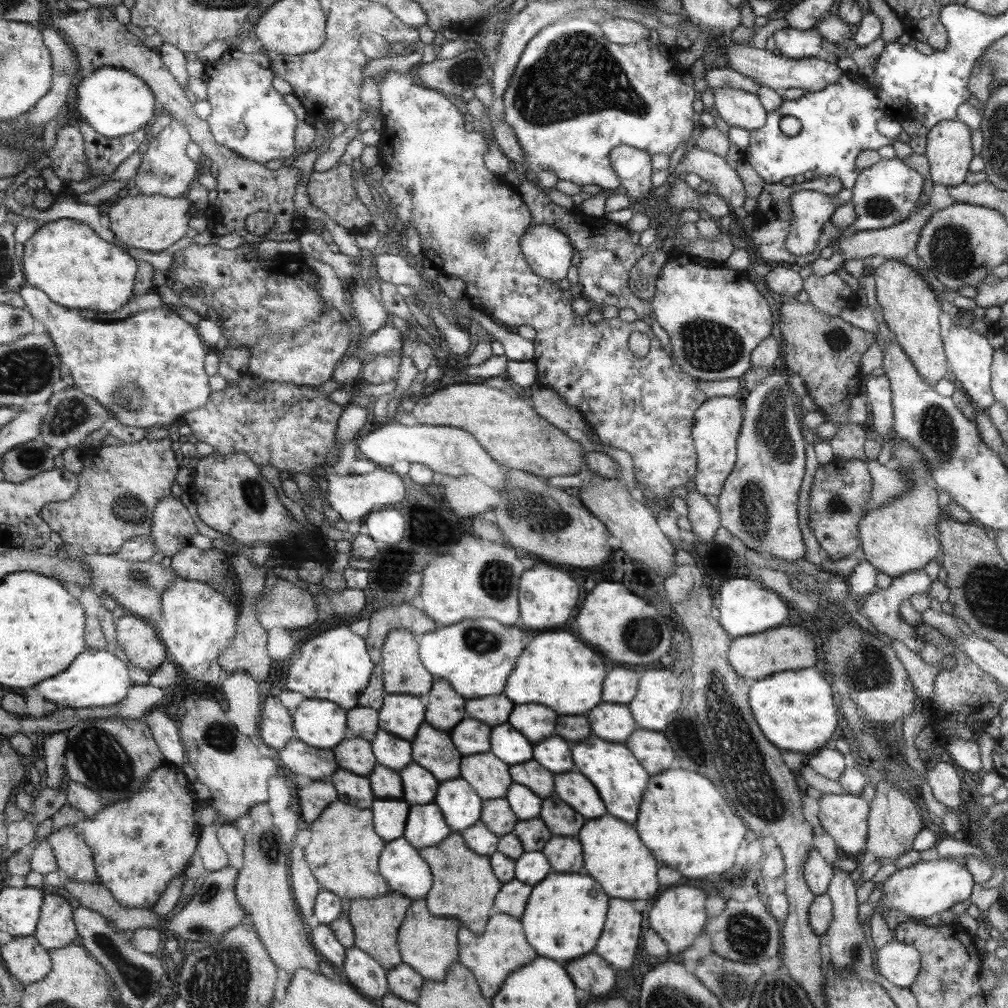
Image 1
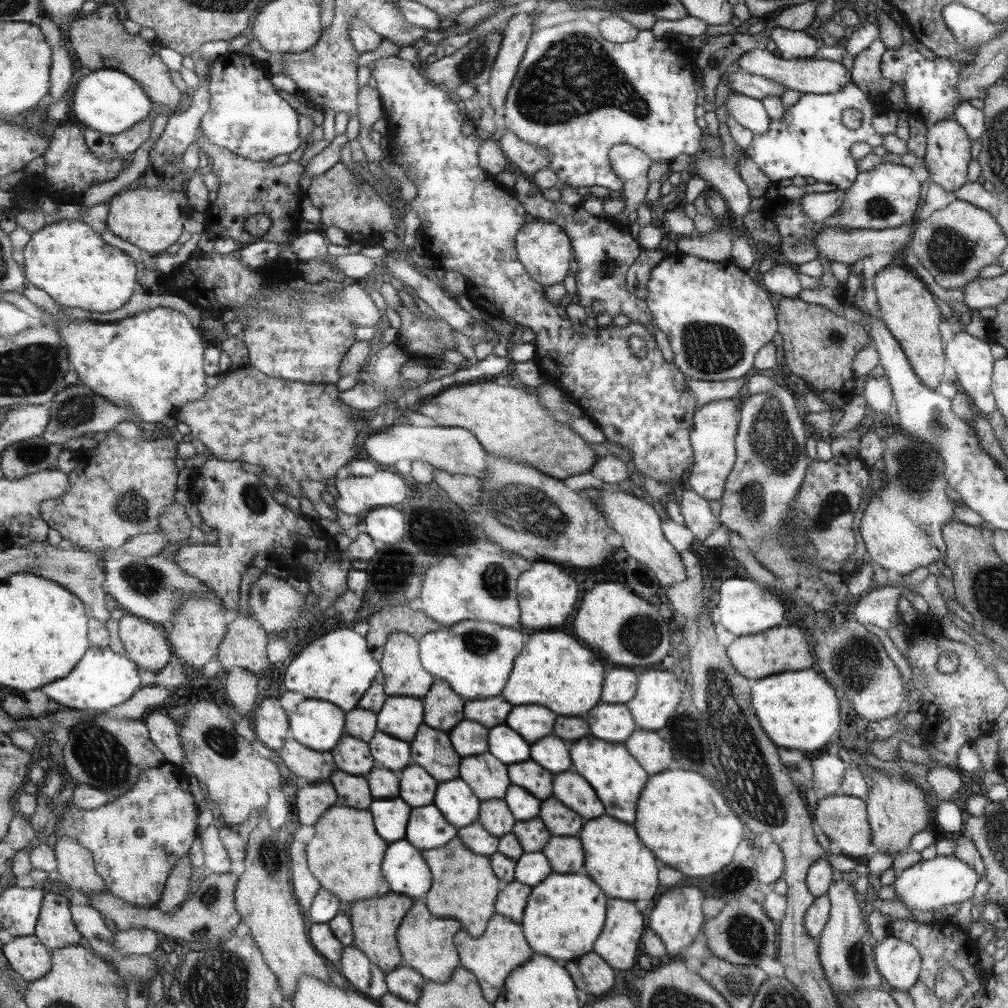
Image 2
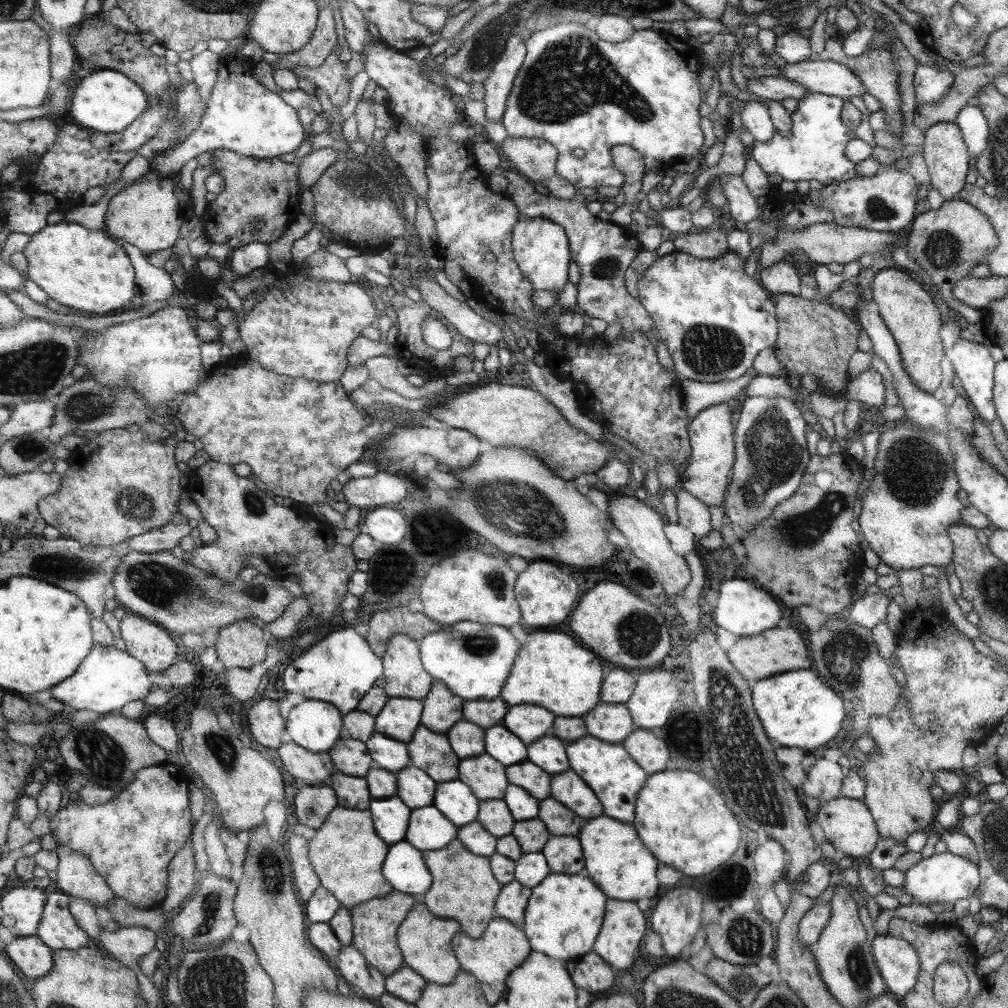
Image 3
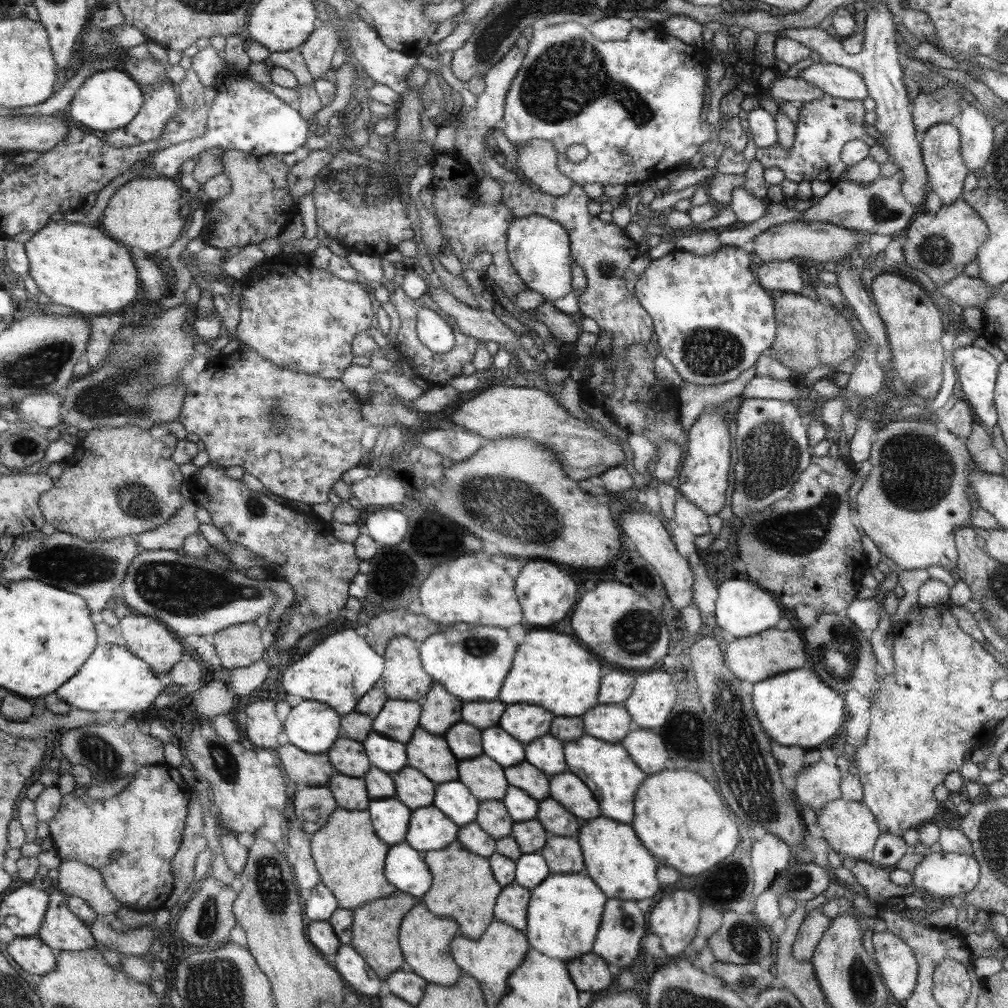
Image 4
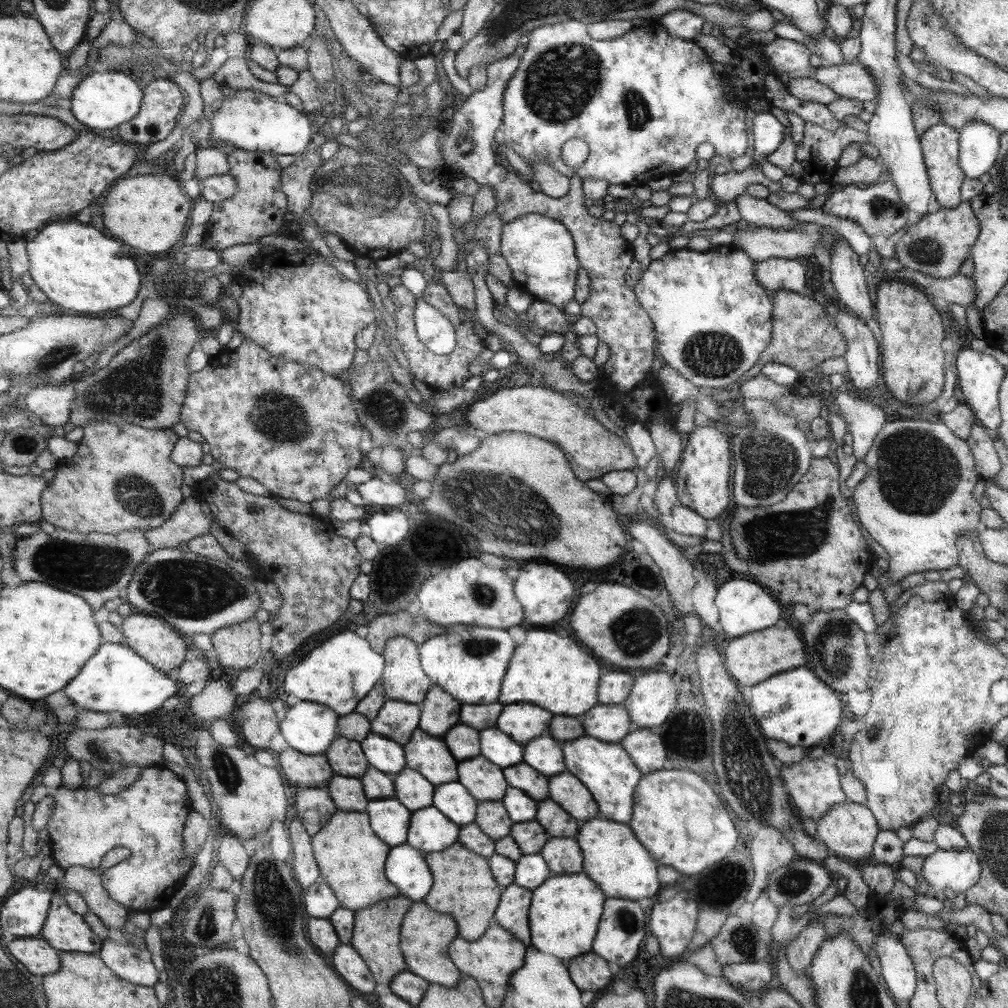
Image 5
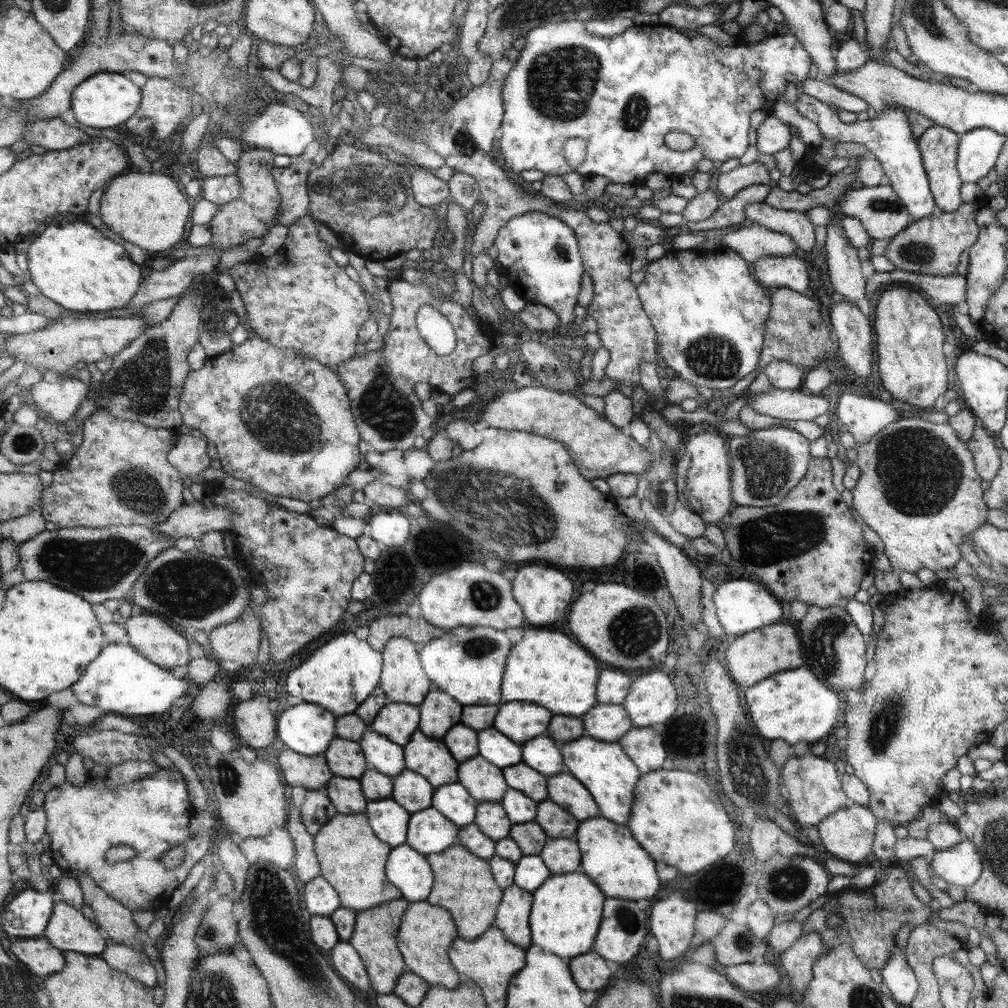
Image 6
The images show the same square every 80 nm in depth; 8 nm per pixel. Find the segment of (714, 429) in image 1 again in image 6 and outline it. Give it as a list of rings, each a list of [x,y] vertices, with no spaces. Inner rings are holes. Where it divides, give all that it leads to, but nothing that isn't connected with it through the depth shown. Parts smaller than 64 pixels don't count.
[[[703,431],[692,435],[685,443],[683,453],[677,457],[674,469],[674,484],[678,504],[693,512],[706,523],[715,523],[729,512],[731,490],[729,490],[729,459],[725,440]]]

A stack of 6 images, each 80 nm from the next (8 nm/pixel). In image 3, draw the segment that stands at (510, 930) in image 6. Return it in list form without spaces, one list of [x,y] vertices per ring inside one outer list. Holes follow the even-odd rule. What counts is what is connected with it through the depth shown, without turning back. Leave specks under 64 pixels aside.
[[[515,880],[503,885],[502,892],[499,894],[499,902],[495,902],[495,912],[499,918],[507,918],[507,922],[521,926],[523,922],[523,912],[525,904],[529,898],[529,888]]]

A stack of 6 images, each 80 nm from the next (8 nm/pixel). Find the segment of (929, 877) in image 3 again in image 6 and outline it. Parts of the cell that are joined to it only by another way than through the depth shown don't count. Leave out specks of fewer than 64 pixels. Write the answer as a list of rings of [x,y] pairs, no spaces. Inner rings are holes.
[[[965,838],[955,846],[935,850],[930,857],[933,874],[951,886],[965,889],[981,876],[982,857],[975,850],[974,843]]]

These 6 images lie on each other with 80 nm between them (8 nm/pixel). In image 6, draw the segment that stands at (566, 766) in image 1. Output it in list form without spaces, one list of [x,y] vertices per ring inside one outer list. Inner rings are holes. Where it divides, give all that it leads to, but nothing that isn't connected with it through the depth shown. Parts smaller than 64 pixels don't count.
[[[543,736],[531,738],[531,742],[523,744],[523,764],[547,776],[559,774],[563,770],[563,762],[557,746],[553,744],[553,740]]]

